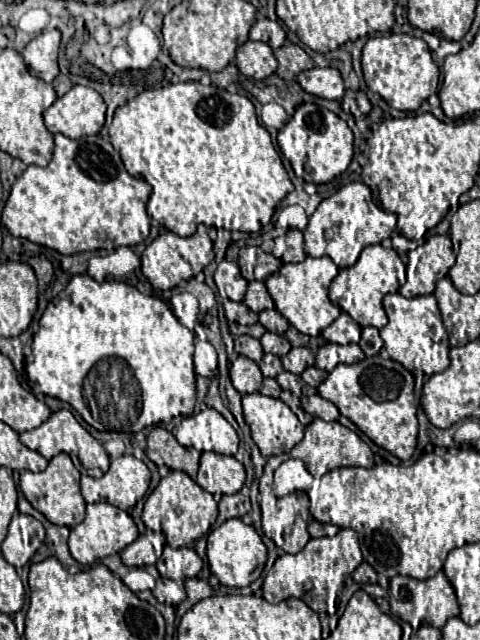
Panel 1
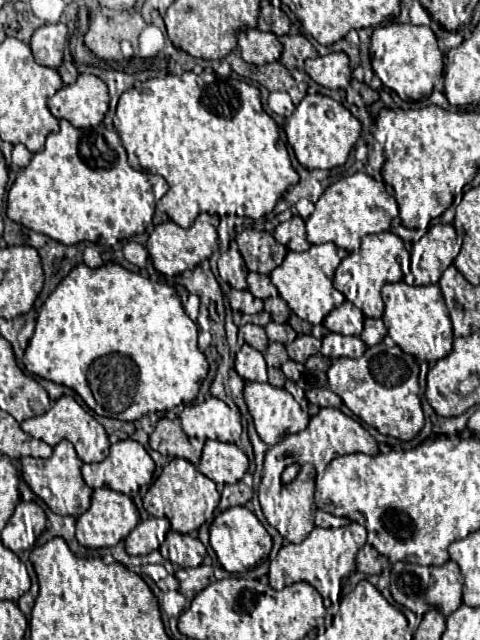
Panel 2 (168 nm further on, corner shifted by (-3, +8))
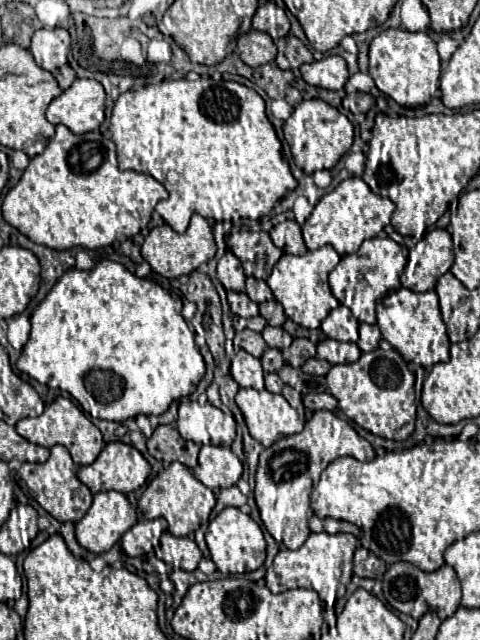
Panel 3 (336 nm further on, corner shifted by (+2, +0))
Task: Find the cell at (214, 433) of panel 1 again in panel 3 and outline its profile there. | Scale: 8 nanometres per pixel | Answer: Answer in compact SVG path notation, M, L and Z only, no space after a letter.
M182 400L178 406L176 428L184 440L196 444L230 446L236 436L234 416L224 414L210 402L198 404L194 400Z

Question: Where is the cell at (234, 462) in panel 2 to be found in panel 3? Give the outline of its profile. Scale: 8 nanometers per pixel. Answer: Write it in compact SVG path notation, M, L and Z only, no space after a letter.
M202 446L194 476L208 488L220 490L234 486L242 476L242 462L228 446Z

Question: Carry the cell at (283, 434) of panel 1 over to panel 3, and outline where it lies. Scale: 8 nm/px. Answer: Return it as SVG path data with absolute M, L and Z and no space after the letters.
M240 388L236 394L236 404L244 414L250 436L264 448L272 446L284 436L302 430L302 422L298 420L296 410L286 402L282 394Z

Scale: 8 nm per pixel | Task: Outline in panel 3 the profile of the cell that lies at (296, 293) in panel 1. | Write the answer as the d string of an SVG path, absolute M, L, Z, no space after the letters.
M324 246L314 252L308 250L302 256L284 254L278 260L278 264L274 266L268 278L268 286L272 288L276 300L284 306L284 312L290 320L294 320L304 328L318 328L320 322L328 316L328 312L340 304L328 286L328 274L336 268L338 262L340 262L340 254L330 246Z

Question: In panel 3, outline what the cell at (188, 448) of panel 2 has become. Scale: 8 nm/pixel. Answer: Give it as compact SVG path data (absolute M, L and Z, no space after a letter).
M158 426L147 439L148 452L161 462L182 462L194 468L198 462L200 447L190 440L184 440L174 426Z

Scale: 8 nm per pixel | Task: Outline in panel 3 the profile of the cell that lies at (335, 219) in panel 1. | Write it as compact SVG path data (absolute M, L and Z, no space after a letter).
M352 176L348 180L342 180L328 194L324 194L320 198L320 202L314 206L314 212L302 226L304 242L306 242L308 250L332 246L340 256L354 254L364 240L378 236L382 232L382 228L390 224L392 212L394 212L392 200L374 194L362 178Z

